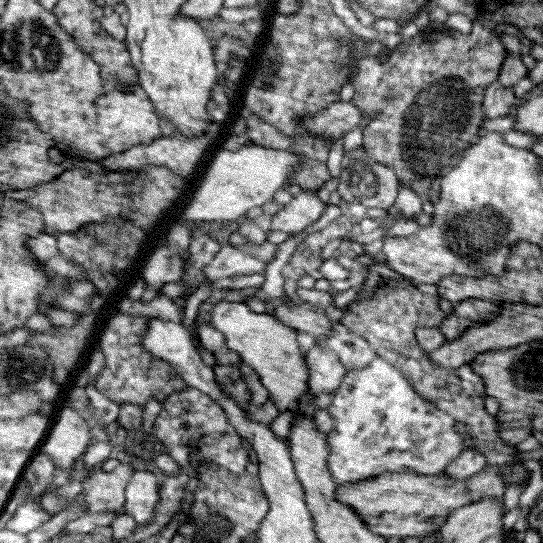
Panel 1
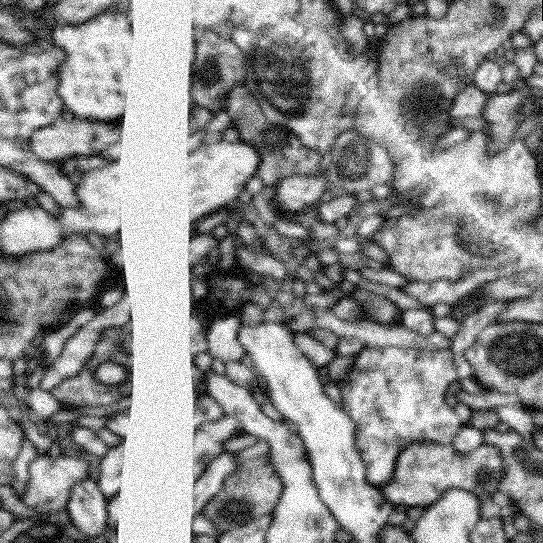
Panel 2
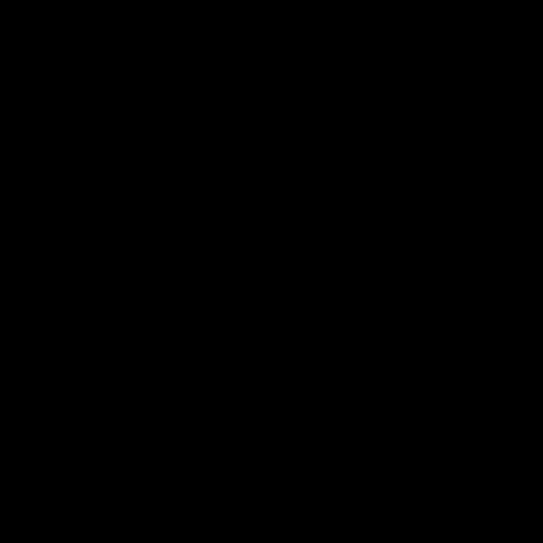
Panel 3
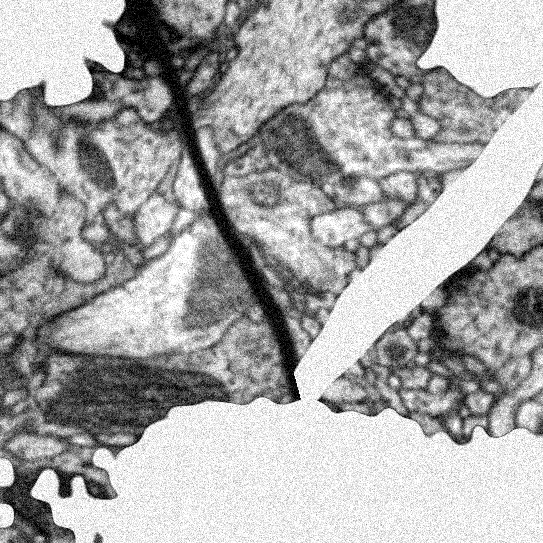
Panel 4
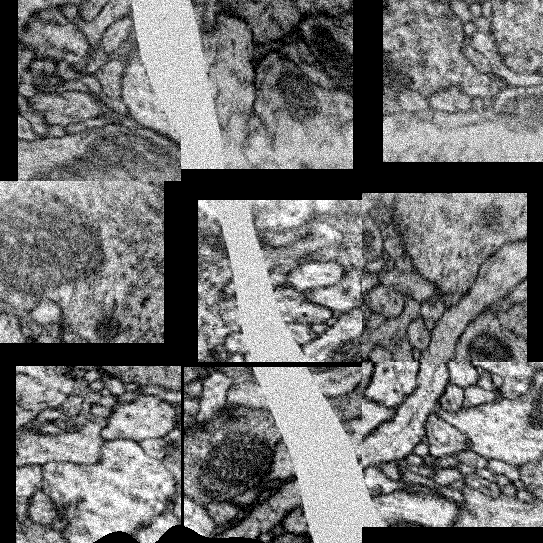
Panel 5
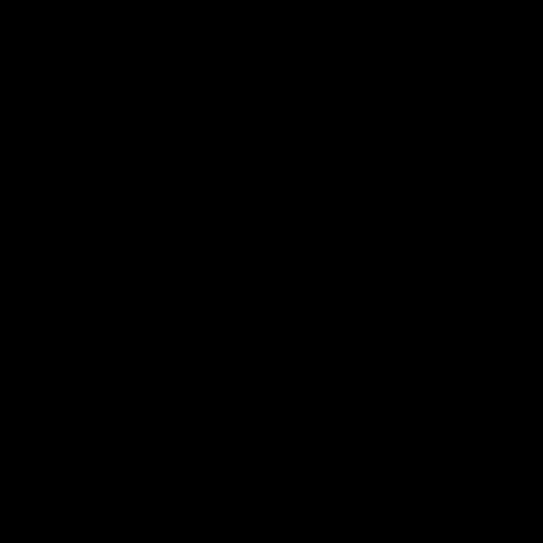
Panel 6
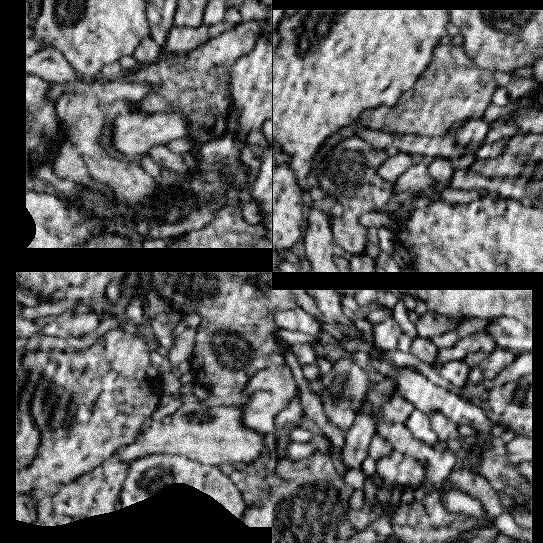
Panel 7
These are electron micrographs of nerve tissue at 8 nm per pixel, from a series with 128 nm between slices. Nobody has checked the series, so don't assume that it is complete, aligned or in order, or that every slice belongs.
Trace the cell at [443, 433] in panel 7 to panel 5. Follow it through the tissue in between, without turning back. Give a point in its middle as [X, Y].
[382, 359]

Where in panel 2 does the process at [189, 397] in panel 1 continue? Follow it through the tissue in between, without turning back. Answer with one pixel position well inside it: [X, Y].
[205, 410]

